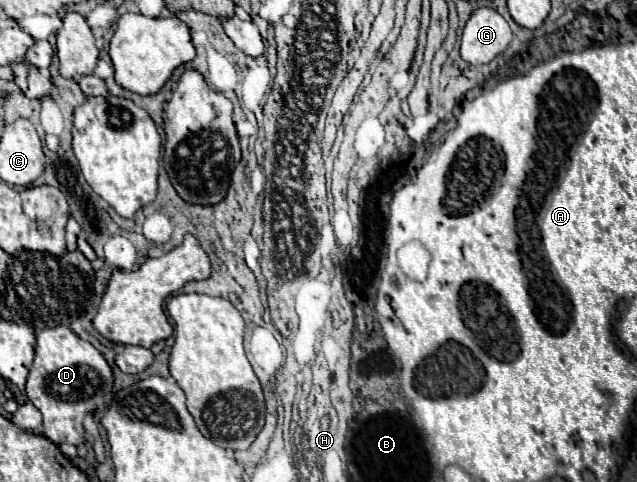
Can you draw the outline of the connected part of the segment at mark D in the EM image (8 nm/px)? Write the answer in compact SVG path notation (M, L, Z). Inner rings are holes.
M67 326L37 332L35 362L27 378L27 398L43 414L43 434L55 444L83 444L83 418L105 408L105 396L113 390L113 370L105 356L89 342L81 340Z

